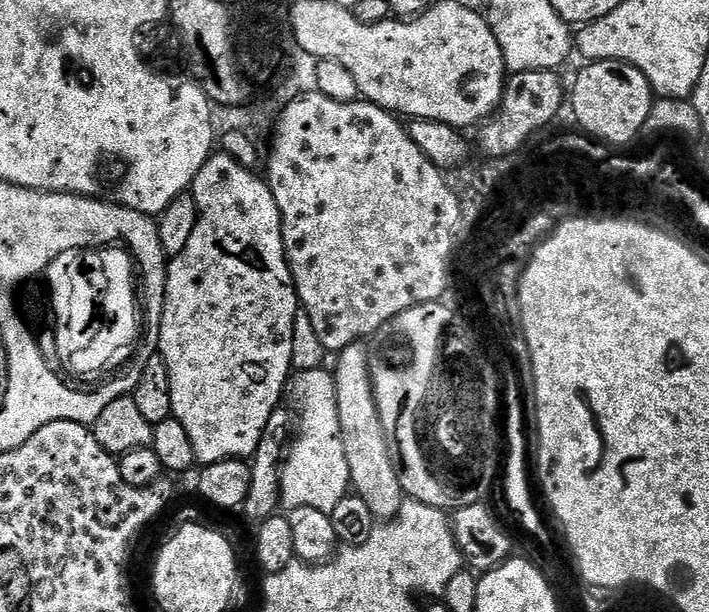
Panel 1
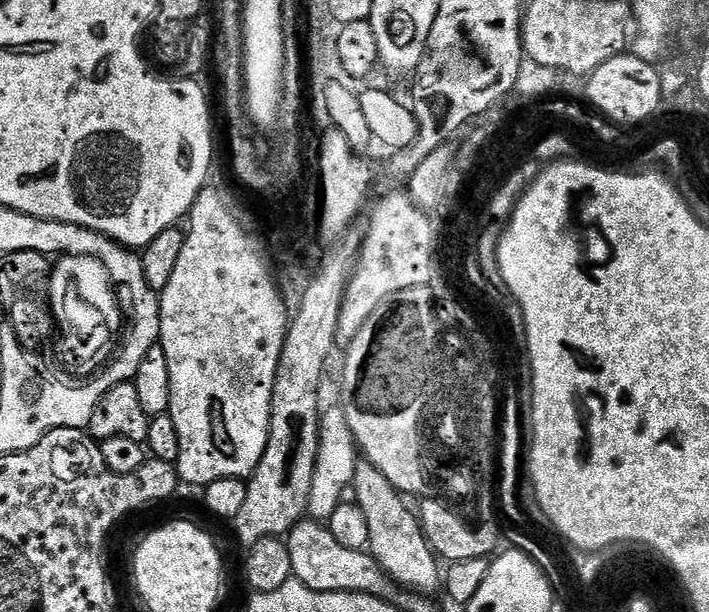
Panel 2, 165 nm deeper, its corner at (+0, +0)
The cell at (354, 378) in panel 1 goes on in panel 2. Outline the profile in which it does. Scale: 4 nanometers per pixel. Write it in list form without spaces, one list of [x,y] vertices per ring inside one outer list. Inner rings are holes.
[[[367,462],[357,463],[350,488],[352,492],[356,491],[354,502],[366,516],[369,527],[367,547],[386,575],[399,585],[419,593],[435,593],[435,588],[439,589],[442,584],[442,568],[439,568],[438,557],[420,529],[417,513],[405,507],[401,493],[388,481],[386,474]]]

